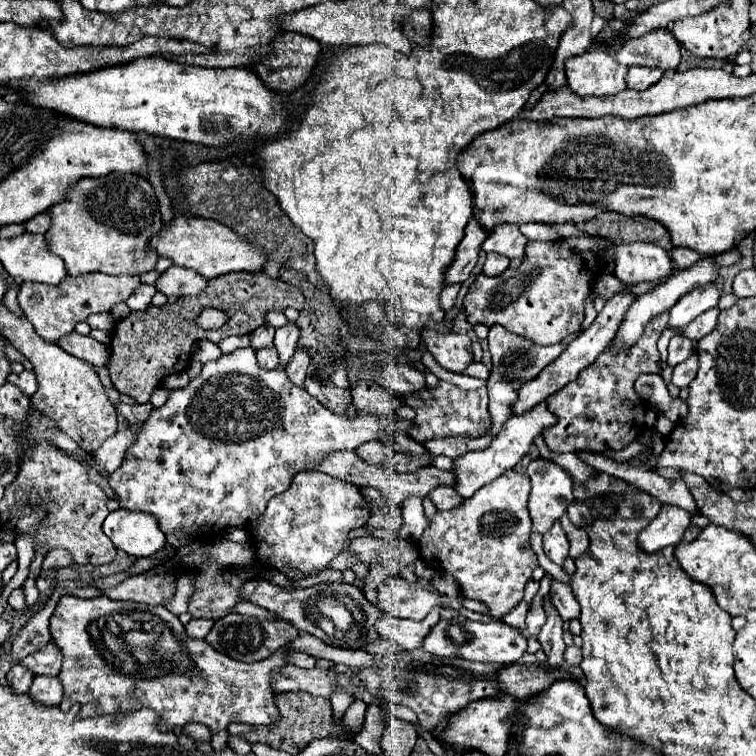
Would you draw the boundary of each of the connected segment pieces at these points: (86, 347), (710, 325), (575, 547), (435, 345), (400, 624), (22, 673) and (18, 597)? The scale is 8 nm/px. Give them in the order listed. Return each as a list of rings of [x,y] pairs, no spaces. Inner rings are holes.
[[[76,331],[60,337],[58,345],[66,353],[72,353],[74,357],[78,357],[86,363],[92,363],[94,367],[104,367],[108,363],[108,357],[110,357],[110,349],[106,343],[98,343],[92,337],[84,337]]]
[[[714,307],[714,309],[710,309],[710,311],[706,311],[706,313],[702,313],[698,319],[694,319],[692,321],[692,325],[686,325],[686,337],[688,339],[692,339],[692,341],[698,341],[698,339],[702,339],[704,335],[708,335],[708,333],[712,333],[712,329],[716,327],[716,323],[718,323],[718,309]]]
[[[566,513],[560,517],[560,525],[562,525],[562,529],[564,529],[564,533],[566,533],[568,541],[570,541],[570,557],[576,559],[582,553],[586,553],[588,551],[588,535],[586,535],[586,531],[572,525],[572,521],[566,517]]]
[[[424,327],[422,343],[448,371],[462,373],[472,363],[472,341],[468,339],[468,335],[440,333]]]
[[[438,607],[434,611],[430,611],[428,617],[418,621],[418,623],[416,621],[406,621],[406,619],[396,619],[396,617],[390,617],[388,613],[384,613],[376,621],[376,631],[382,633],[382,637],[386,637],[386,639],[396,641],[402,649],[416,649],[416,647],[420,647],[426,633],[430,633],[430,629],[438,621],[440,621]]]
[[[14,665],[14,667],[10,669],[10,673],[6,675],[6,679],[8,679],[12,691],[18,693],[18,695],[22,695],[22,693],[26,693],[26,691],[30,689],[30,683],[32,683],[34,675],[32,675],[26,667],[22,667],[22,665]]]
[[[14,589],[14,591],[12,591],[12,595],[8,597],[8,605],[10,605],[14,611],[22,611],[22,609],[26,609],[24,591],[22,591],[22,589]]]

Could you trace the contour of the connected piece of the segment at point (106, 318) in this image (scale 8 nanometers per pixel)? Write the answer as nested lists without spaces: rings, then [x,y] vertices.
[[[110,313],[90,315],[86,321],[88,321],[88,325],[90,325],[90,327],[94,327],[94,329],[104,329],[104,331],[114,329],[114,325],[116,325],[116,321],[112,319],[112,315],[110,315]]]

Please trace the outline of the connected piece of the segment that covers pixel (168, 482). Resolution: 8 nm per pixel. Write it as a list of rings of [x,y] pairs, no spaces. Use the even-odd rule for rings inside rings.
[[[246,347],[246,349],[234,349],[232,353],[224,353],[220,359],[216,361],[208,361],[206,365],[202,365],[202,371],[198,377],[190,379],[190,383],[184,387],[184,389],[174,389],[170,391],[166,403],[162,407],[156,407],[152,409],[150,417],[140,425],[140,429],[136,431],[136,439],[134,443],[126,449],[126,457],[122,461],[122,465],[108,477],[108,483],[110,487],[114,489],[116,493],[116,499],[120,503],[122,509],[128,509],[128,511],[146,511],[150,515],[154,515],[158,519],[158,525],[162,529],[162,533],[174,533],[174,531],[188,531],[192,529],[194,535],[206,535],[206,533],[220,533],[220,529],[226,529],[226,527],[242,527],[242,525],[250,525],[252,521],[256,521],[256,517],[260,517],[266,509],[266,503],[286,491],[290,487],[290,481],[296,473],[300,471],[310,471],[310,469],[316,469],[316,465],[328,457],[330,453],[336,453],[336,451],[354,451],[356,447],[360,447],[362,443],[366,441],[374,441],[374,439],[380,439],[384,431],[388,429],[394,429],[394,431],[404,431],[408,433],[408,429],[412,427],[410,421],[396,421],[392,423],[390,419],[382,419],[382,417],[376,417],[376,415],[358,415],[356,419],[348,419],[346,415],[336,415],[328,409],[324,409],[314,397],[310,397],[302,387],[294,385],[288,377],[286,377],[286,371],[282,367],[278,369],[272,369],[272,371],[266,371],[262,367],[258,367],[258,361],[256,361],[256,351],[252,347]]]

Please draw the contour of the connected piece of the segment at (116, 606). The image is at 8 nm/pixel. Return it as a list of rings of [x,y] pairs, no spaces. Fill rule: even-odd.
[[[64,595],[58,601],[58,607],[50,619],[50,635],[52,635],[52,643],[60,649],[62,653],[62,669],[58,673],[60,683],[64,685],[64,699],[60,703],[62,711],[68,711],[72,705],[80,705],[78,717],[92,717],[92,715],[126,715],[138,709],[152,709],[158,713],[160,717],[160,729],[162,731],[172,731],[172,727],[184,727],[186,723],[202,723],[206,725],[212,733],[226,729],[230,723],[244,723],[244,725],[270,725],[276,723],[280,713],[278,707],[274,703],[274,691],[272,691],[272,677],[288,663],[286,655],[292,651],[306,651],[314,657],[320,659],[328,659],[334,663],[344,663],[348,667],[372,667],[372,665],[380,665],[380,667],[388,667],[390,659],[388,657],[372,657],[366,651],[350,651],[350,649],[338,649],[332,645],[326,645],[324,641],[320,641],[314,635],[298,635],[290,645],[278,649],[278,653],[272,653],[266,661],[258,661],[258,663],[242,663],[242,661],[234,661],[232,657],[226,657],[222,653],[218,653],[212,645],[208,645],[206,641],[200,639],[192,639],[186,635],[184,625],[180,623],[180,619],[170,613],[166,607],[150,607],[150,605],[142,605],[142,603],[132,603],[132,601],[114,601],[110,597],[98,597],[98,599],[80,599],[74,595]],[[126,611],[148,611],[154,613],[158,617],[158,629],[148,633],[148,655],[146,659],[138,657],[134,647],[126,645],[126,637],[124,639],[124,647],[120,647],[120,637],[112,635],[108,631],[108,619],[112,615],[126,613]],[[126,651],[134,663],[120,663],[116,657]]]

